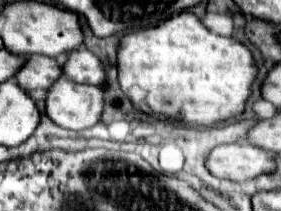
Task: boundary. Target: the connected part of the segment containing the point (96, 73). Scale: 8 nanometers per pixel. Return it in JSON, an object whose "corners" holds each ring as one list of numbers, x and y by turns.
{"corners":[[86,48,68,54,68,60,64,64,64,74,74,82,94,84,100,88,104,88,104,80,106,80,104,64]]}

